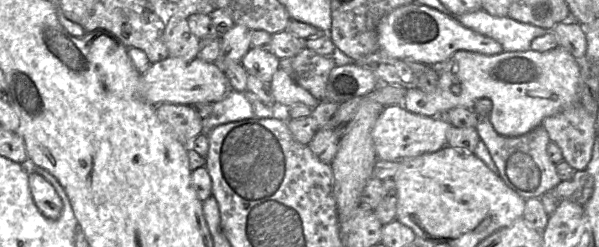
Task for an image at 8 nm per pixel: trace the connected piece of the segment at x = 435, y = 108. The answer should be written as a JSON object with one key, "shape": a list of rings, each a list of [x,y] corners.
{"shape":[[[561,46],[543,52],[529,49],[527,51],[503,51],[494,55],[458,50],[446,61],[427,66],[433,66],[438,73],[438,88],[432,94],[424,93],[418,87],[407,89],[403,101],[406,110],[427,117],[443,117],[452,108],[472,109],[477,100],[486,98],[492,102],[490,122],[495,131],[505,137],[522,136],[540,126],[545,118],[579,103],[580,67],[578,60]]]}

